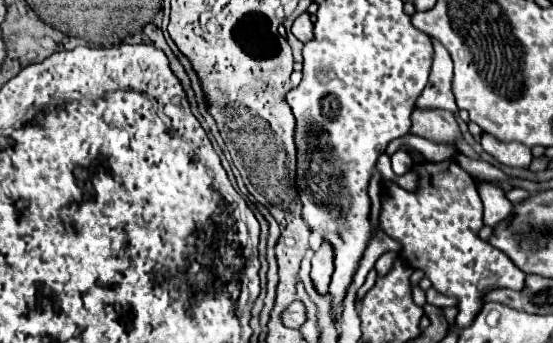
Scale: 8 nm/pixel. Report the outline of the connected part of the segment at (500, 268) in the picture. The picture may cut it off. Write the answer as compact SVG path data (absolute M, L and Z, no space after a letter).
M426 161L420 163L416 171L420 175L416 193L404 191L396 183L388 185L386 195L382 195L380 227L402 243L402 257L406 263L414 269L422 269L436 291L458 299L456 325L468 327L482 309L484 291L496 287L522 289L526 273L522 273L502 251L486 243L492 235L492 227L482 223L482 201L476 191L476 181L456 161Z

